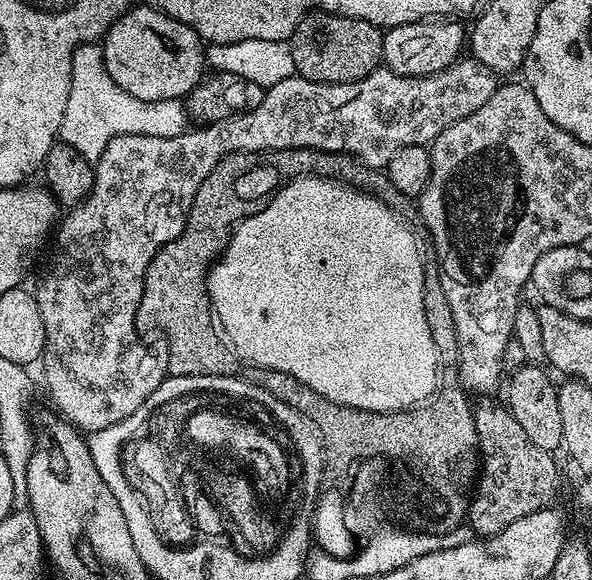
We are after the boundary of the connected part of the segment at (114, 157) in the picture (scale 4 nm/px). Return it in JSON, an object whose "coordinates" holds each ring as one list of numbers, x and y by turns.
{"coordinates":[[458,59,448,69,439,71,430,77,404,77,384,67,376,69,376,71,364,77,361,81,339,83,338,85,315,83,296,75,283,77,274,80,266,88,263,95,263,103,259,103,259,107,248,109,245,113,236,113,233,117,228,117,222,121,211,121,202,124,200,127,193,127,197,129,190,128,177,137,123,135,122,137,111,139,111,143,107,143,103,155,97,158,95,162,93,189,85,196,84,201,80,201,77,205,72,206,60,218,59,228,55,233,55,237,57,235,57,242,53,245,53,254,49,257,49,266,46,267,45,274,42,275,37,289,35,288,39,314,41,314,46,327,46,343,43,356,43,364,45,363,45,385,49,388,49,393,53,396,54,403,57,404,55,406,56,412,78,430,84,431,89,435,96,435,100,429,112,429,115,423,127,419,127,415,136,413,137,408,165,380,167,376,166,358,164,356,156,357,147,346,141,345,140,339,137,338,137,324,139,324,137,308,143,295,145,272,151,263,151,259,157,254,162,244,175,239,183,231,185,220,189,214,189,208,195,199,195,191,199,191,203,179,207,179,207,175,211,175,211,171,215,167,215,163,219,163,219,159,223,159,232,153,264,153,274,149,322,149,323,151,349,153,353,157,359,157,361,160,366,161,368,165,378,167,388,166,391,155,395,155,395,151,399,151,403,147,411,147,412,145,428,146,443,130,451,127,451,123,455,123,459,119,467,119,467,115,471,115,471,111,479,111,479,107,483,107,483,103,487,103,487,99,491,99,491,95,497,90,499,84,493,70,481,65,480,62,474,59,465,60]]}

